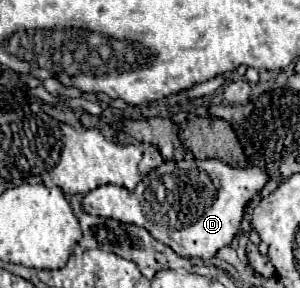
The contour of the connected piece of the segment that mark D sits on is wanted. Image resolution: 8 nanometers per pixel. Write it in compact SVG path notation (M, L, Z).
M188 154L182 162L168 160L160 164L152 174L146 174L132 192L112 184L94 188L84 196L82 208L88 214L142 226L178 256L208 260L216 256L220 248L230 246L242 228L248 202L262 192L268 180L270 174L266 168L232 168L216 158L196 160Z

